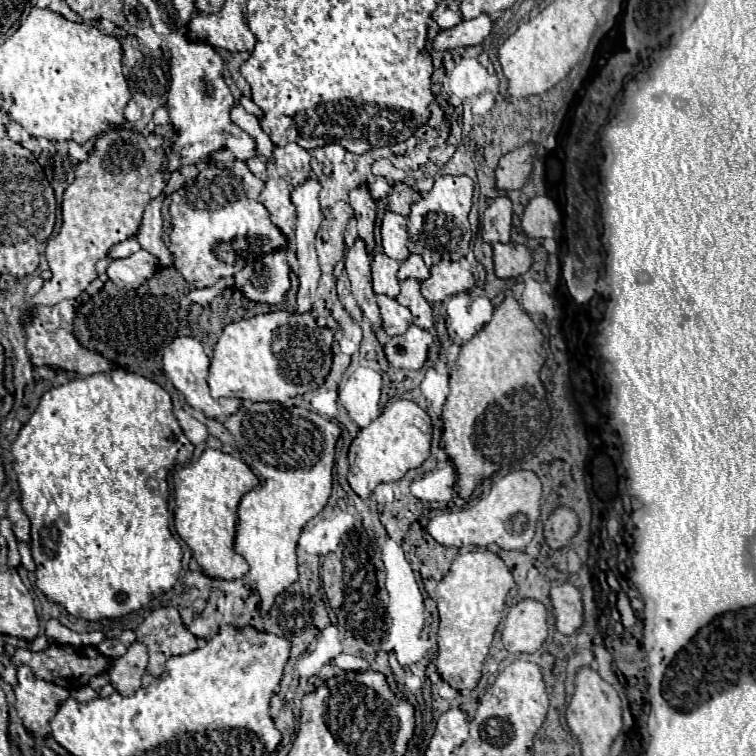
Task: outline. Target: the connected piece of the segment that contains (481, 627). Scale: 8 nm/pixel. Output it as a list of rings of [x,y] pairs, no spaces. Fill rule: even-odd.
[[[488,549],[458,555],[450,571],[436,587],[436,605],[440,615],[436,671],[456,691],[474,689],[480,681],[482,665],[502,619],[504,601],[514,579],[502,559]]]

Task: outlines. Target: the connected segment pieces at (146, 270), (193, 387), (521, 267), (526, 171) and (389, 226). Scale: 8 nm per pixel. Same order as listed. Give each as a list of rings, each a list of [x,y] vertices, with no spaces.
[[[142,249],[126,259],[112,259],[106,269],[106,275],[114,281],[114,285],[122,289],[138,289],[138,285],[150,279],[156,269],[158,259]]]
[[[176,337],[166,349],[164,349],[164,375],[172,381],[172,385],[186,397],[188,405],[202,411],[206,417],[212,417],[212,419],[222,419],[222,417],[228,417],[232,415],[242,403],[240,401],[234,401],[234,399],[212,399],[210,397],[210,391],[208,391],[208,383],[206,383],[206,377],[208,377],[208,365],[210,365],[210,359],[208,355],[204,353],[202,345],[192,339],[192,337]]]
[[[498,243],[498,245],[492,245],[492,247],[494,247],[496,277],[500,277],[500,279],[520,277],[530,269],[532,255],[524,245]]]
[[[524,145],[512,153],[506,153],[496,169],[496,187],[500,191],[522,189],[532,171],[534,145]]]
[[[386,211],[384,213],[384,219],[382,219],[382,247],[384,247],[384,253],[390,257],[390,259],[396,259],[396,261],[404,261],[410,253],[408,253],[408,219],[402,217],[402,215],[396,215],[392,211]]]

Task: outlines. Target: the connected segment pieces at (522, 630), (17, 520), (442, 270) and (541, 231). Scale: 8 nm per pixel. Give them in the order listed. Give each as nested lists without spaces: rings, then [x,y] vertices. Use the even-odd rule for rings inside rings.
[[[524,599],[510,607],[502,629],[502,645],[508,653],[534,653],[542,647],[546,635],[548,625],[542,603]]]
[[[18,499],[10,501],[10,505],[8,505],[8,519],[10,519],[12,525],[14,525],[14,535],[16,535],[20,541],[30,543],[30,521],[28,521],[26,513],[22,511],[22,505],[20,505]]]
[[[440,261],[430,267],[430,277],[420,285],[422,297],[428,303],[440,303],[454,293],[468,291],[474,285],[474,277],[454,261]]]
[[[546,195],[534,197],[522,215],[522,231],[534,239],[546,239],[554,235],[554,227],[560,221],[560,213],[554,201]]]

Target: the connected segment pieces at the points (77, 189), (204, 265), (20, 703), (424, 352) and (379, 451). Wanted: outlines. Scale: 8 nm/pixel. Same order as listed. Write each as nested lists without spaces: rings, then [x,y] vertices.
[[[110,129],[102,133],[96,139],[96,145],[88,157],[88,161],[80,163],[76,167],[76,179],[74,183],[64,191],[64,201],[62,201],[62,229],[56,237],[48,239],[46,245],[46,259],[52,271],[52,279],[42,285],[42,289],[28,299],[20,323],[28,325],[32,319],[32,309],[38,305],[56,305],[64,299],[76,299],[98,275],[96,275],[96,263],[108,255],[108,249],[132,235],[136,235],[144,205],[158,197],[164,189],[164,173],[158,173],[164,163],[164,147],[162,147],[162,137],[158,135],[142,135],[126,129]]]
[[[238,161],[230,171],[208,165],[170,197],[172,231],[168,251],[174,255],[174,267],[190,285],[196,289],[212,287],[222,277],[234,277],[254,257],[284,247],[282,233],[278,237],[278,227],[258,201],[262,185],[264,181],[254,177],[246,163]]]
[[[20,665],[16,677],[18,677],[18,685],[14,687],[16,711],[24,721],[24,727],[36,737],[48,735],[50,733],[48,721],[54,717],[58,703],[62,703],[68,697],[68,691],[54,683],[36,679],[28,665]]]
[[[410,325],[404,335],[392,337],[382,349],[390,367],[418,371],[426,363],[430,345],[432,345],[430,331]]]
[[[398,399],[386,405],[384,413],[376,421],[372,421],[368,427],[360,429],[350,445],[348,483],[352,491],[360,499],[368,499],[368,495],[374,491],[376,485],[402,479],[408,469],[420,467],[428,459],[430,439],[432,439],[430,417],[414,401]]]

